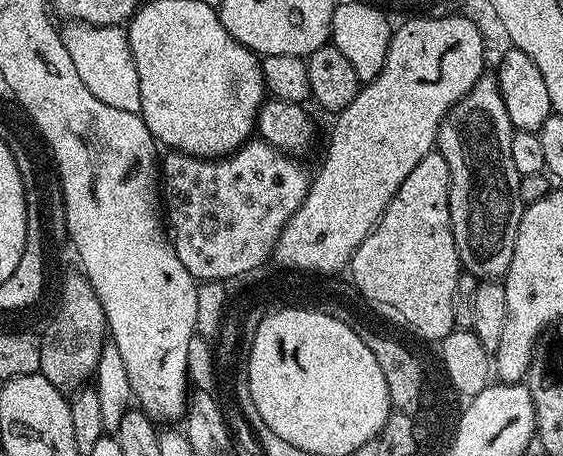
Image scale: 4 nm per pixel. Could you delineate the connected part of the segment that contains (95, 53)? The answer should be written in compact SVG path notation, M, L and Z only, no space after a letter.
M69 23L60 30L63 47L67 47L79 79L95 99L107 103L107 107L119 107L119 111L140 113L139 71L135 67L133 52L129 46L128 32L119 25L87 25Z

